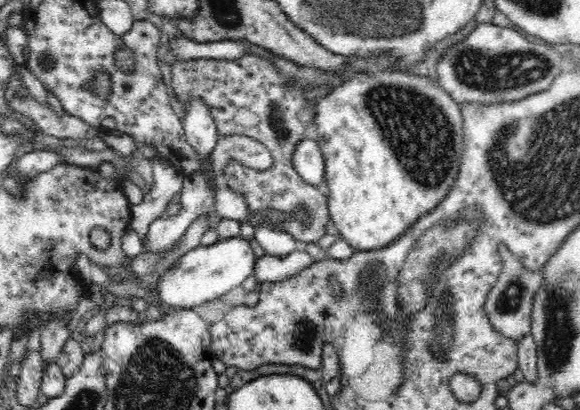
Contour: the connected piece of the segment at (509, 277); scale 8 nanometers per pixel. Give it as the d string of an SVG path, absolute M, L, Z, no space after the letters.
M501 248L500 255L503 256L504 267L497 282L485 298L485 315L491 323L491 327L505 336L507 340L521 342L525 336L530 335L531 310L533 310L533 296L541 286L541 272L525 270L519 259L505 248Z

